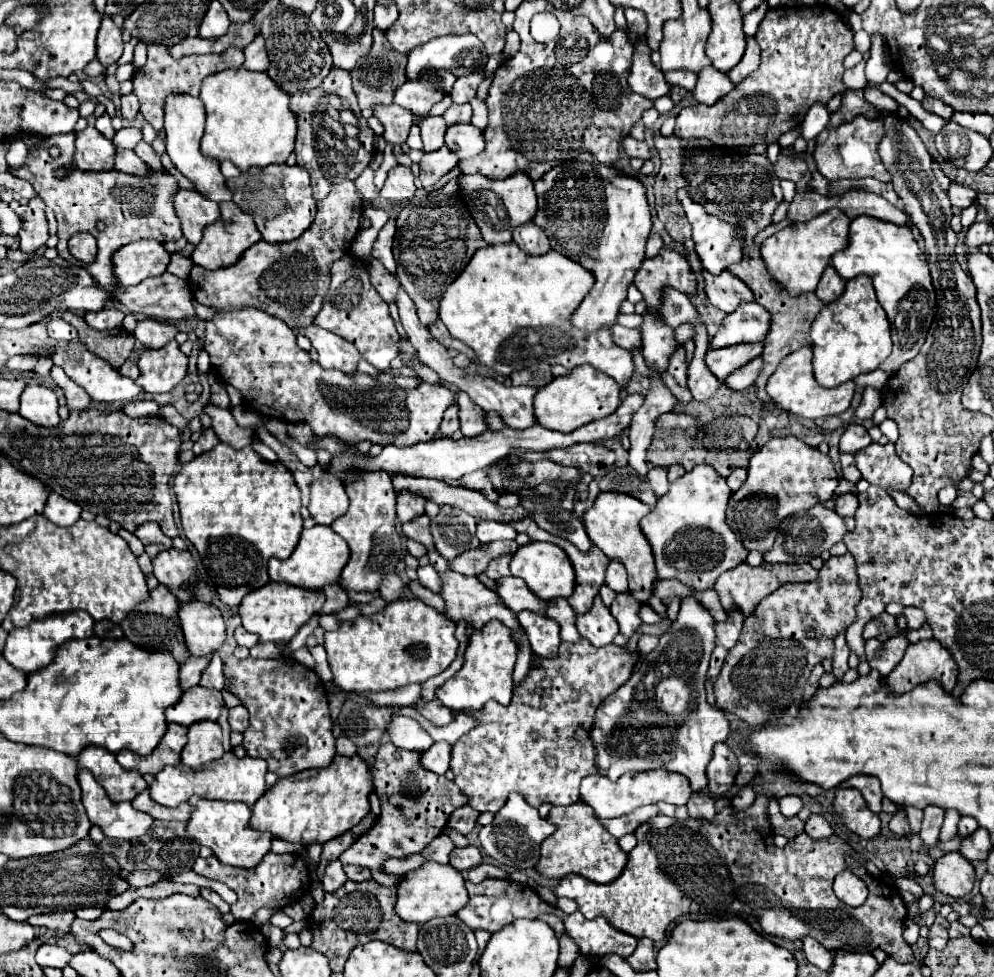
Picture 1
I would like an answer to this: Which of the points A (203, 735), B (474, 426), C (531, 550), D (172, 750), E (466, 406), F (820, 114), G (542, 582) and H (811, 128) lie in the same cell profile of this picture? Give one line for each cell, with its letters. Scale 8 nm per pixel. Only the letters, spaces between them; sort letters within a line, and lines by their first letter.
A
B E
C G
D
F H

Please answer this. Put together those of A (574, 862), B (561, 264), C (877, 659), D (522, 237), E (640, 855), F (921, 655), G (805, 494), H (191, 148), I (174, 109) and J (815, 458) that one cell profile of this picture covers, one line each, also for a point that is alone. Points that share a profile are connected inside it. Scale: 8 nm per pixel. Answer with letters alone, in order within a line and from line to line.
A
B
C
D
E
F
G J
H I

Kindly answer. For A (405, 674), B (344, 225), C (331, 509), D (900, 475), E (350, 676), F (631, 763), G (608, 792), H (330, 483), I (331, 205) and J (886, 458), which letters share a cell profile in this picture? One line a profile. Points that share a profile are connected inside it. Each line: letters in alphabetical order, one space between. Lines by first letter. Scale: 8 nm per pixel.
A E
B I
C H
D J
F
G

